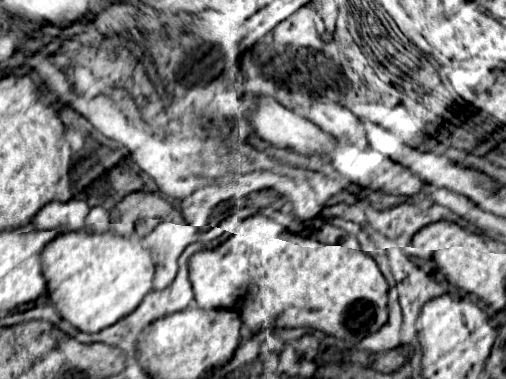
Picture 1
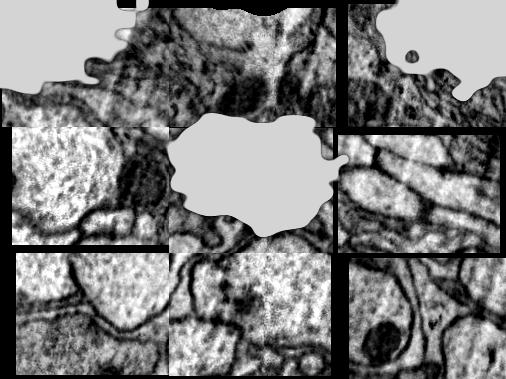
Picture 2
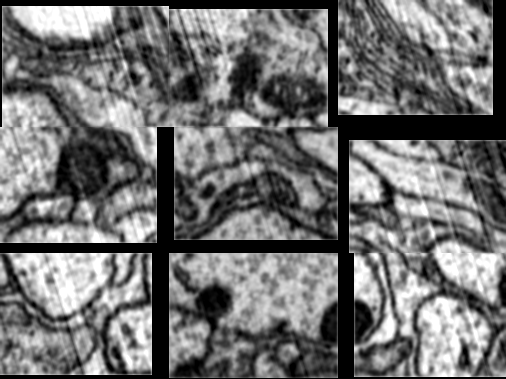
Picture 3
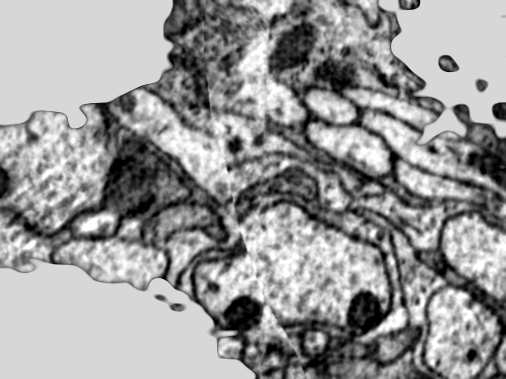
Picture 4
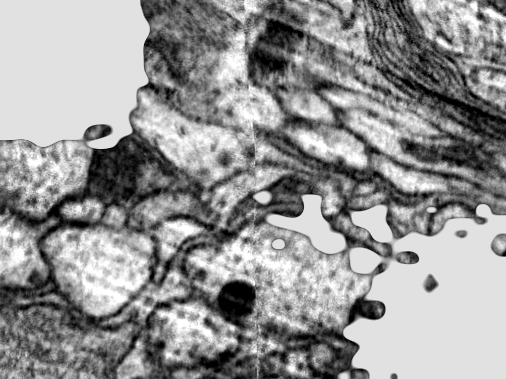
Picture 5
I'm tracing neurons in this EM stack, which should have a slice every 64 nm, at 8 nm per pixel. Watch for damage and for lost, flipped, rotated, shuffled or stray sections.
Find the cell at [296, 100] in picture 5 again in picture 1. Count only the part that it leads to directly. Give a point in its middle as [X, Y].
[341, 124]

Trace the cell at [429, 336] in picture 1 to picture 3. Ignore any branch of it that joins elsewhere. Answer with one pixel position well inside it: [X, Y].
[455, 336]

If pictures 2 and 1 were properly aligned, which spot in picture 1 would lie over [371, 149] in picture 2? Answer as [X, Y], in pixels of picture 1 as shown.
[351, 116]

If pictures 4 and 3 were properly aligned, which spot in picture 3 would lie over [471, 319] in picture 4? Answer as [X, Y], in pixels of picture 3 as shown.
[466, 324]

